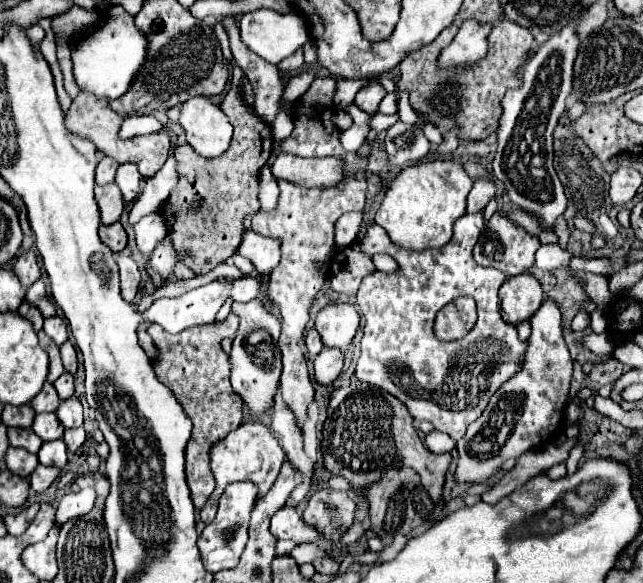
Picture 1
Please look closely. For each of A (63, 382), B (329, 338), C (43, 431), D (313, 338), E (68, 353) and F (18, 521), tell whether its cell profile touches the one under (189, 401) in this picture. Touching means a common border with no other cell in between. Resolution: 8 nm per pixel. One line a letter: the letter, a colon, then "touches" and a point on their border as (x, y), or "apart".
A: apart
B: apart
C: apart
D: apart
E: apart
F: apart

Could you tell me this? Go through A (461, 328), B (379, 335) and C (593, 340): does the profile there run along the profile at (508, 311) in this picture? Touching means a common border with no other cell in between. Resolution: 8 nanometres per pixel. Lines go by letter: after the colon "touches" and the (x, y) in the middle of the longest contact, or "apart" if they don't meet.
A: apart
B: touches (499, 305)
C: apart

